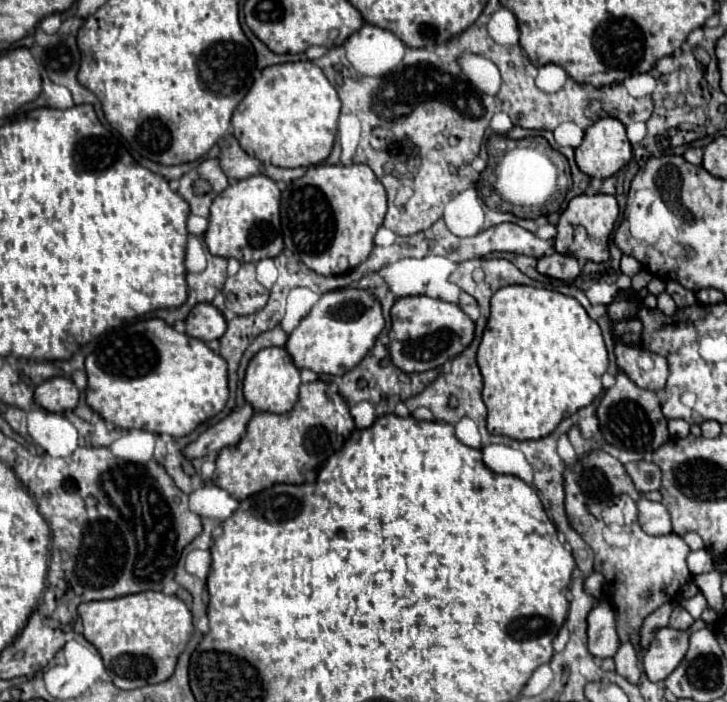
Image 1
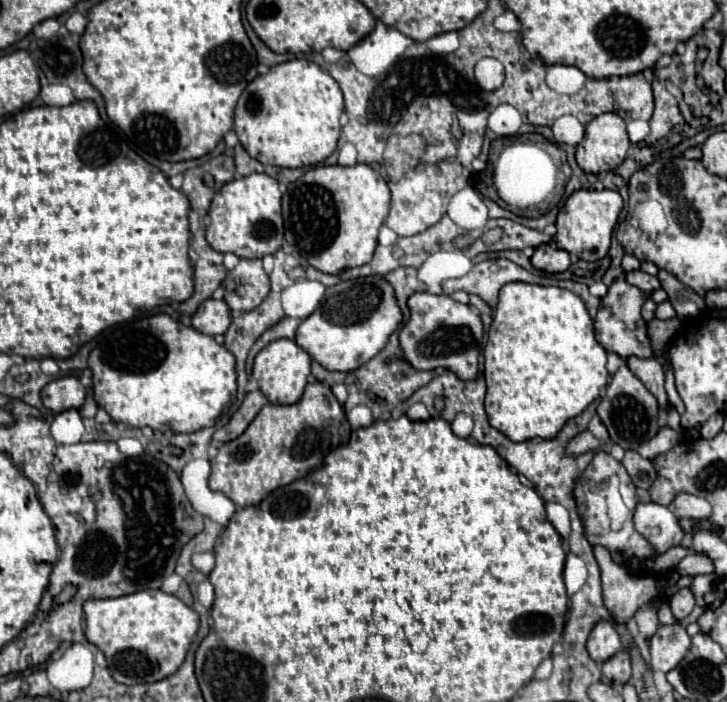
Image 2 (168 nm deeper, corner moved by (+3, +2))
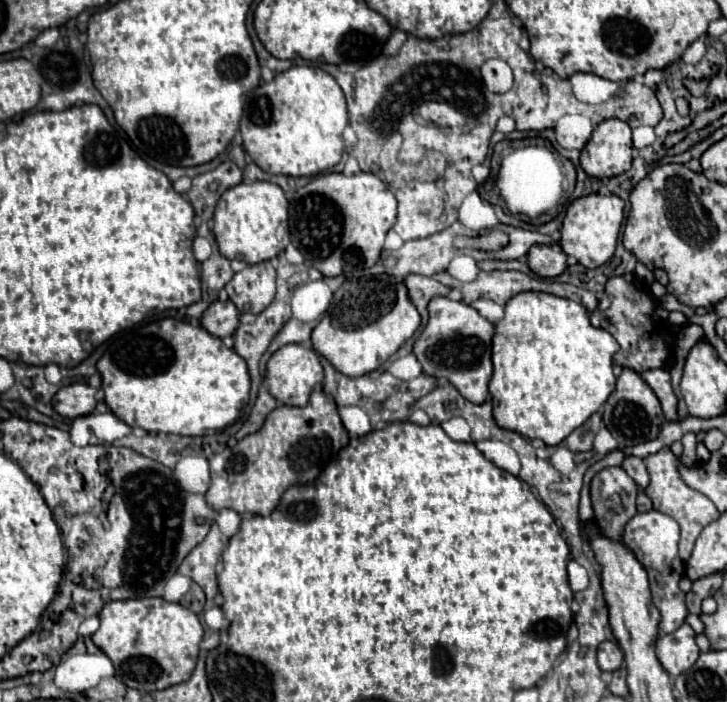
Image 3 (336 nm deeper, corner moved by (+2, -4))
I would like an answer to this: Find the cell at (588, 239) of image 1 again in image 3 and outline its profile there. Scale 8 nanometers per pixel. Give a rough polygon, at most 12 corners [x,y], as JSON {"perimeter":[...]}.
{"perimeter":[[572,201],[560,247],[580,265],[604,265],[616,249],[624,201]]}

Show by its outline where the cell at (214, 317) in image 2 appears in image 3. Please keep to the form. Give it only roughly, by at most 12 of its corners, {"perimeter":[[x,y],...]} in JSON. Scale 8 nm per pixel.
{"perimeter":[[214,301],[200,325],[214,337],[232,335],[238,309],[232,301]]}

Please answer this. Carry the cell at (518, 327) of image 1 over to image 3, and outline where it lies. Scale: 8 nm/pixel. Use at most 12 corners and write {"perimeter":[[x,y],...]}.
{"perimeter":[[514,295],[496,425],[560,445],[614,391],[620,345],[580,303]]}

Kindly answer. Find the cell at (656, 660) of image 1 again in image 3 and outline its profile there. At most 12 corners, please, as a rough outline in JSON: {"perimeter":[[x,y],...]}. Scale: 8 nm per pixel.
{"perimeter":[[686,623],[656,639],[656,657],[670,677],[698,659]]}

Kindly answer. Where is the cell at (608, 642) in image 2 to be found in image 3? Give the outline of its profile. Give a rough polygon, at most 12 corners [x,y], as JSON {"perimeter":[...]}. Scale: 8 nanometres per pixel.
{"perimeter":[[614,641],[598,647],[598,667],[616,671],[622,665],[622,649]]}

